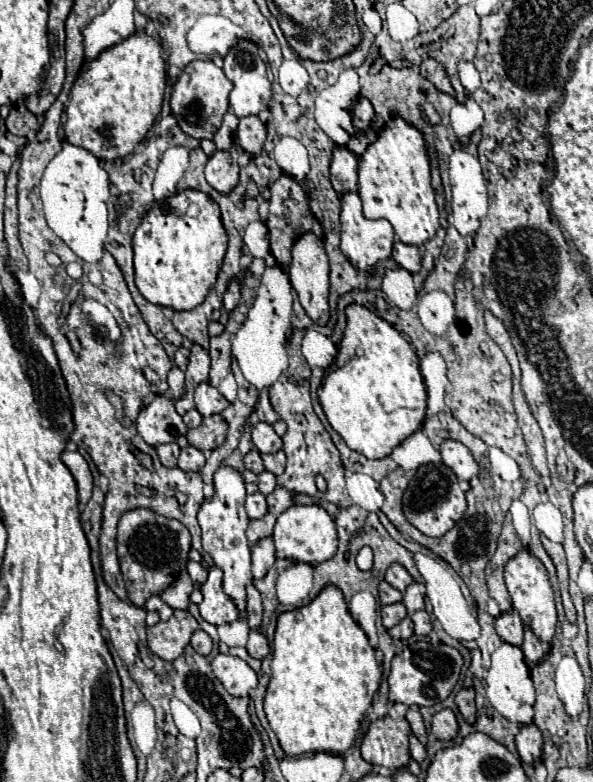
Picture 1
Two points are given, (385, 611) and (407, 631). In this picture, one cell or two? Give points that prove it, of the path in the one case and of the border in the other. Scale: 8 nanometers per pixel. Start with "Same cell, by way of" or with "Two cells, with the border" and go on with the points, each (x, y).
Two cells, with the border (388, 631), (390, 630), (390, 628), (397, 626), (402, 620), (404, 620), (404, 618), (406, 618), (406, 616), (409, 615)

